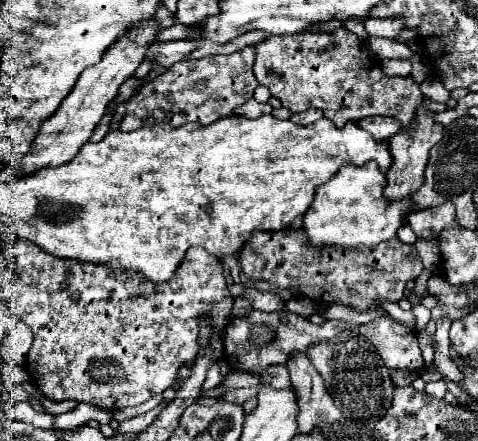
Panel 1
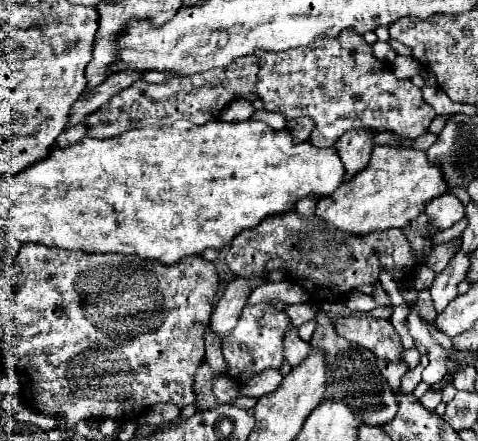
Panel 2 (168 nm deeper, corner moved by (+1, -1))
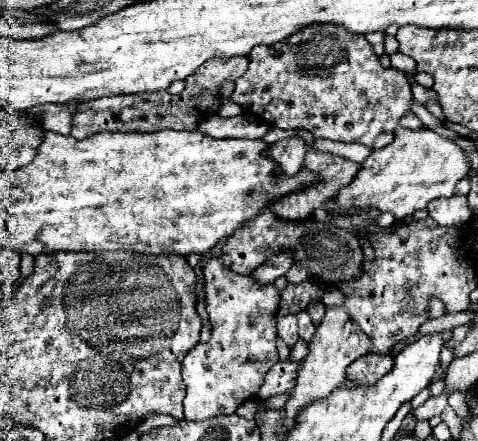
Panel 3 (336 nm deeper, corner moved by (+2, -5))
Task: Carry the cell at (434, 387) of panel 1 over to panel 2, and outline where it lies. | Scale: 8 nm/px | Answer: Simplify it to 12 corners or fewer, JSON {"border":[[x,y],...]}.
{"border":[[429,390],[419,398],[427,410],[441,404],[441,394]]}

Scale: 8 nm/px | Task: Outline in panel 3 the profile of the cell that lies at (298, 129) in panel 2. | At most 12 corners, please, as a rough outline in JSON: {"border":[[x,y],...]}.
{"border":[[300,136],[284,138],[270,146],[268,156],[280,172],[292,176],[306,156]]}

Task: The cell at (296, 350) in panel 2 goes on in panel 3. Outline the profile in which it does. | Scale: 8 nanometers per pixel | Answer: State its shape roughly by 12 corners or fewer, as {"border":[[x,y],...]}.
{"border":[[296,316],[278,318],[278,336],[292,348],[298,340]]}

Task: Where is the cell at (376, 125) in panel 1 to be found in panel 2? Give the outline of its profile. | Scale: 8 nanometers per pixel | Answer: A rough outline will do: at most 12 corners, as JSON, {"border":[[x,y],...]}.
{"border":[[351,130],[335,142],[351,180],[373,150],[373,134]]}

